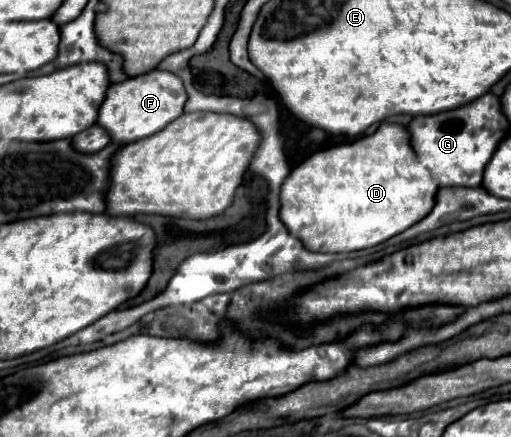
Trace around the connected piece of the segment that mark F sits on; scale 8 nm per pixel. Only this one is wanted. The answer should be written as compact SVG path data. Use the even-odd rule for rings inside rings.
M153 69L145 75L129 77L121 83L109 85L105 101L99 107L97 125L101 125L109 133L111 143L133 143L161 131L173 119L177 119L183 113L185 101L187 93L181 79L169 71Z

